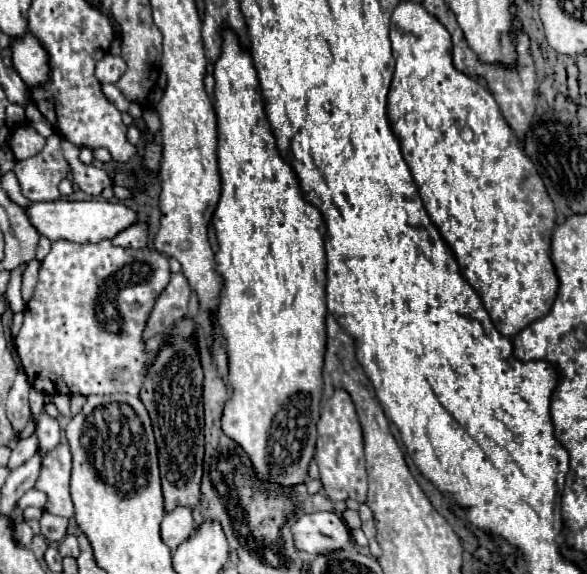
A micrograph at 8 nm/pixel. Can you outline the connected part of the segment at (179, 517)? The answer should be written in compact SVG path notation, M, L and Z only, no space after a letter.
M175 508L173 512L165 514L161 522L161 540L175 550L181 542L185 542L195 530L191 508Z

